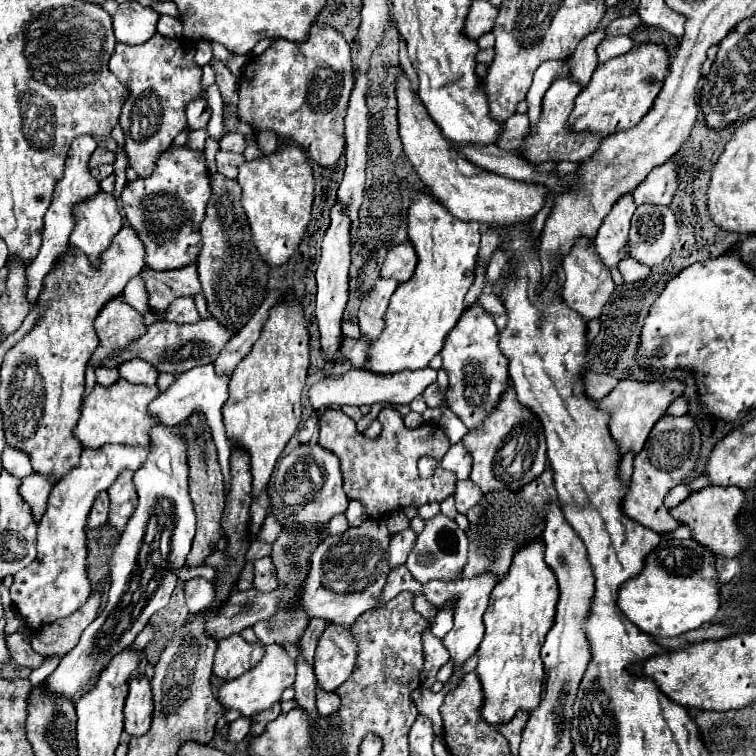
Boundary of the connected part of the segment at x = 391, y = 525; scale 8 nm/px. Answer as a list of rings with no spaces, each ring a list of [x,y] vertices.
[[[401,510],[389,514],[389,518],[387,518],[387,528],[389,528],[391,534],[397,534],[397,532],[401,532],[401,530],[407,528],[407,526],[409,526],[409,520],[407,520],[407,516],[405,516]]]

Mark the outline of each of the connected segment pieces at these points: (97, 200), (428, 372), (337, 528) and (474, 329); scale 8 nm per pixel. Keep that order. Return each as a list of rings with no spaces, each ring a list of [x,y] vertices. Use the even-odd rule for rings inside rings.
[[[99,190],[99,194],[87,198],[85,204],[73,210],[75,230],[71,232],[69,244],[85,252],[91,264],[99,264],[99,254],[111,244],[113,236],[121,230],[123,220],[117,206],[117,198]]]
[[[421,368],[421,370],[405,370],[401,374],[389,374],[389,376],[381,376],[381,374],[371,374],[367,370],[349,370],[345,376],[341,378],[331,378],[325,376],[321,382],[317,382],[311,390],[309,390],[309,400],[313,404],[313,408],[327,408],[327,406],[371,406],[375,402],[393,402],[393,404],[411,404],[417,396],[423,394],[423,390],[433,384],[437,378],[437,370],[433,368]]]
[[[337,514],[335,518],[331,518],[331,522],[329,522],[329,534],[333,534],[333,536],[337,536],[337,534],[343,534],[345,530],[349,528],[349,524],[347,524],[347,520],[345,520],[345,516],[343,514]]]
[[[479,302],[471,304],[463,316],[459,318],[459,326],[451,330],[447,342],[441,350],[443,370],[449,376],[449,390],[447,390],[447,404],[449,408],[463,420],[469,430],[481,426],[485,416],[491,414],[497,400],[509,386],[507,374],[507,358],[499,350],[499,330],[493,318],[483,312]]]

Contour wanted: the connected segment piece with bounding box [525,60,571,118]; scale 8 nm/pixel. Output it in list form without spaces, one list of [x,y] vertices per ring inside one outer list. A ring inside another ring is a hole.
[[[549,60],[549,62],[543,62],[537,70],[535,70],[535,78],[533,78],[533,84],[527,92],[527,106],[529,106],[529,112],[527,116],[529,118],[539,118],[541,114],[541,98],[543,94],[547,92],[547,88],[555,82],[555,78],[569,78],[569,66],[565,60]]]

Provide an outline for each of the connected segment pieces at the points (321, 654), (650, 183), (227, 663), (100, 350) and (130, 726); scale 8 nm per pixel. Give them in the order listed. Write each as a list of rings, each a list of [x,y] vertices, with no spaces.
[[[329,624],[315,650],[317,686],[325,692],[333,692],[351,676],[355,658],[357,646],[351,636],[351,628],[337,628]]]
[[[671,158],[657,170],[651,170],[649,176],[635,188],[635,204],[659,204],[667,206],[677,190],[677,164]]]
[[[239,634],[219,640],[217,652],[215,652],[215,664],[213,674],[219,680],[231,680],[239,678],[239,674],[245,674],[263,658],[263,646],[261,644],[247,644]]]
[[[115,298],[99,312],[95,320],[95,330],[99,336],[99,346],[93,352],[89,364],[97,368],[113,352],[127,348],[127,344],[143,336],[147,326],[143,324],[141,314],[137,314],[131,306]]]
[[[145,676],[131,678],[129,696],[125,702],[125,732],[129,736],[143,736],[153,718],[153,692]]]

